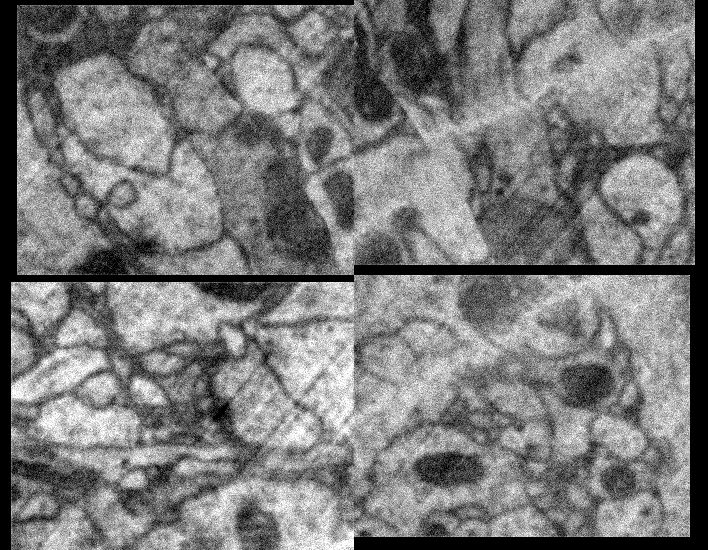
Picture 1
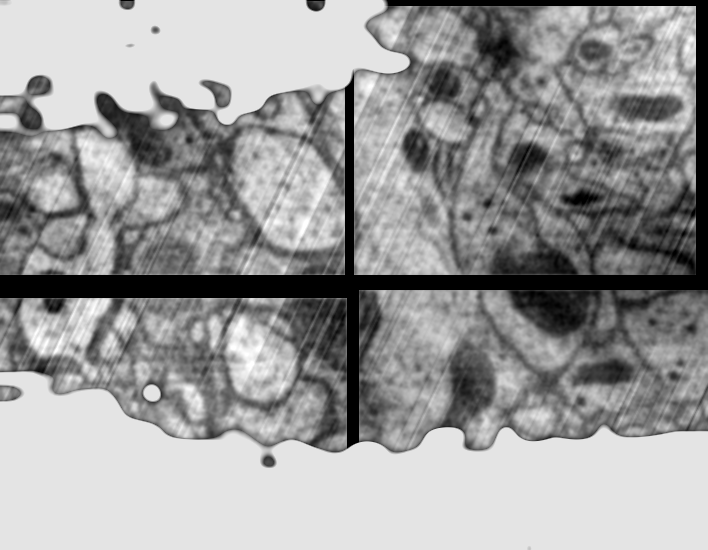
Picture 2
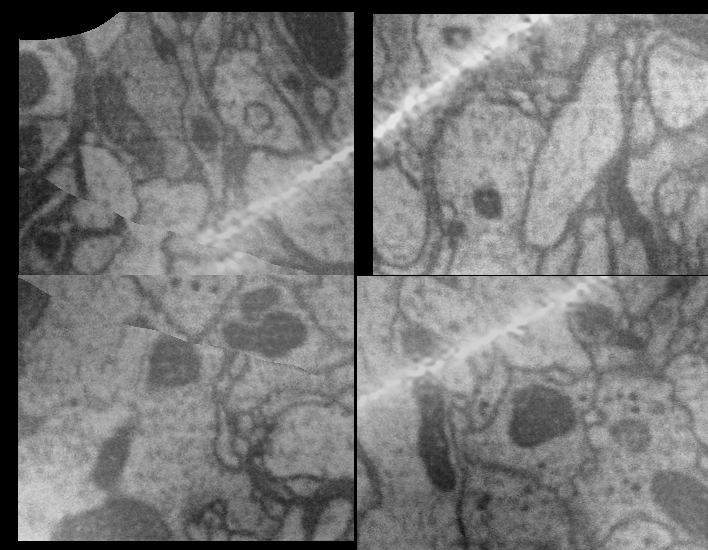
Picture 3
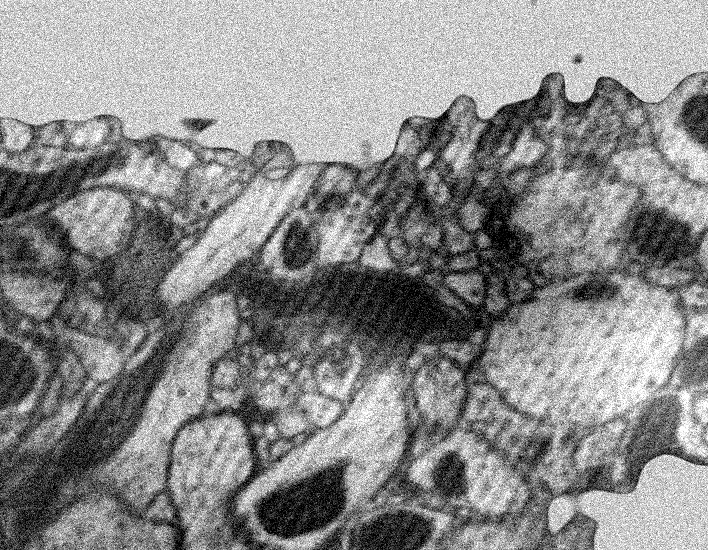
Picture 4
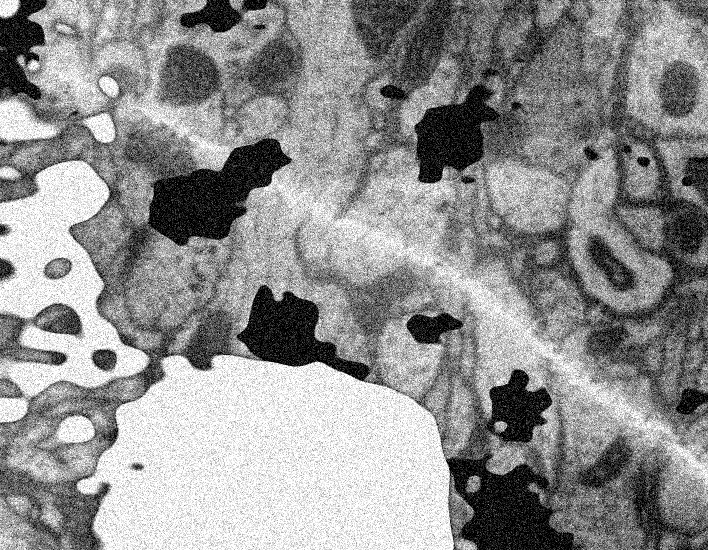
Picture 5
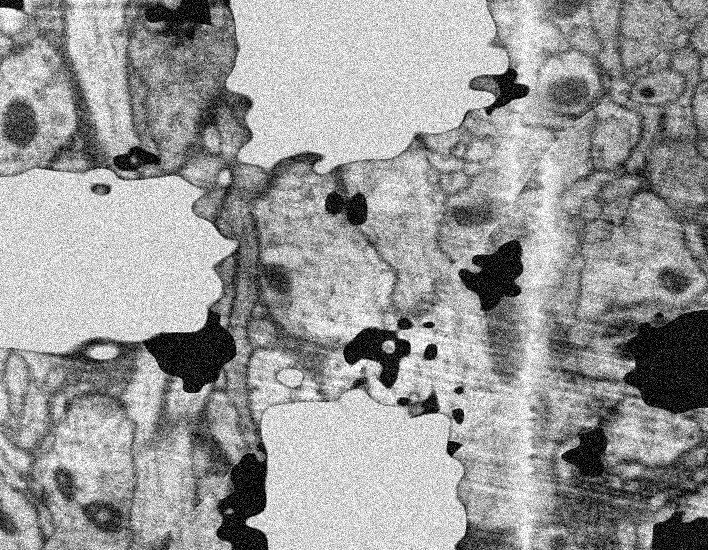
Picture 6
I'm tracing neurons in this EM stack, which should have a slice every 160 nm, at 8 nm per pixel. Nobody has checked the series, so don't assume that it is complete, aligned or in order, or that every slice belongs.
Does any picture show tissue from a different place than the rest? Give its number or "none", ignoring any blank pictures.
4

